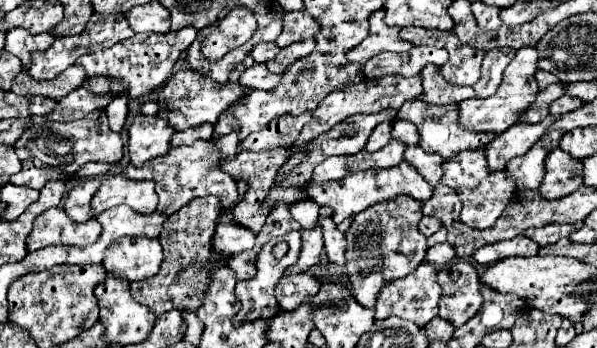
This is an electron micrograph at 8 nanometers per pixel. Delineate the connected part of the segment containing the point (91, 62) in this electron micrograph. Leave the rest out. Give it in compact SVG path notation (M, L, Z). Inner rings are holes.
M185 27L179 31L171 31L171 33L135 33L133 37L109 49L77 59L75 65L83 67L89 77L105 75L105 77L123 81L127 85L127 93L131 99L143 99L145 95L161 87L169 79L177 59L195 41L195 37L197 37L197 31L193 27Z

